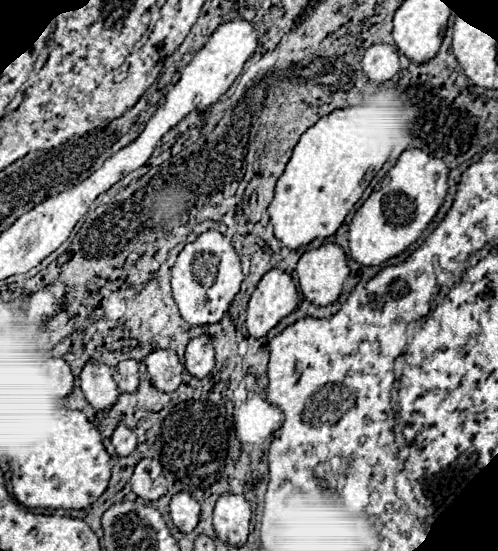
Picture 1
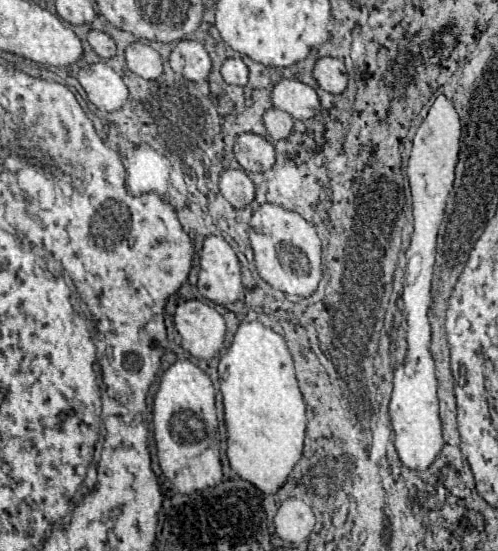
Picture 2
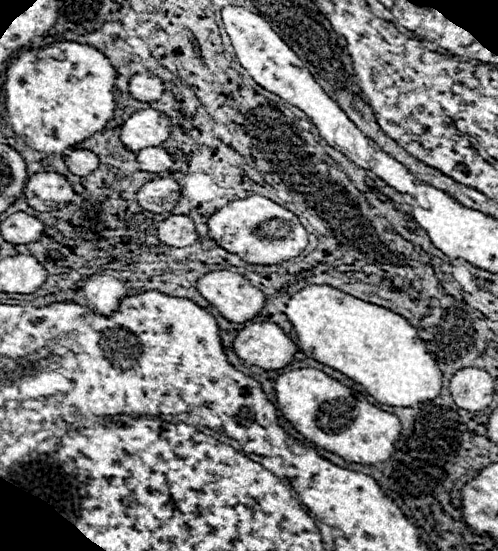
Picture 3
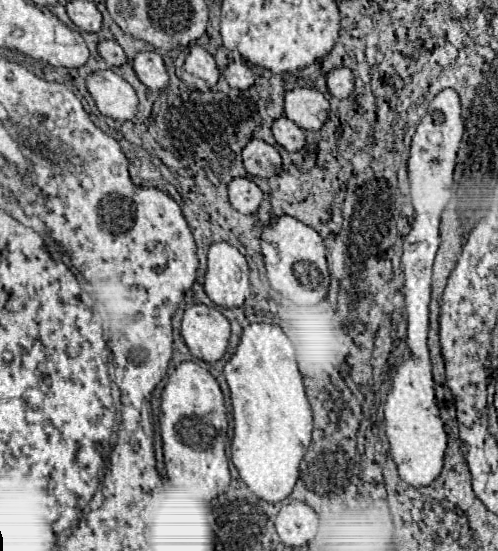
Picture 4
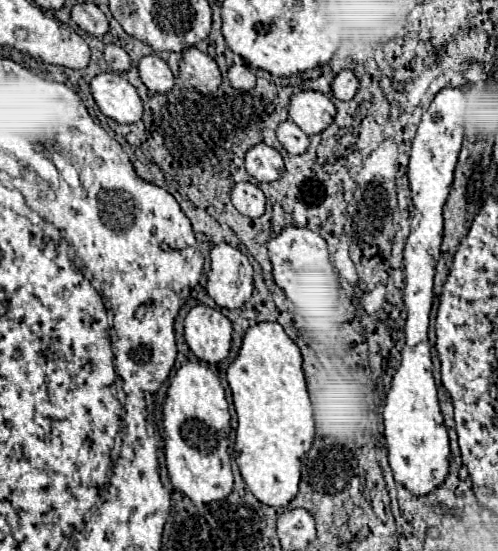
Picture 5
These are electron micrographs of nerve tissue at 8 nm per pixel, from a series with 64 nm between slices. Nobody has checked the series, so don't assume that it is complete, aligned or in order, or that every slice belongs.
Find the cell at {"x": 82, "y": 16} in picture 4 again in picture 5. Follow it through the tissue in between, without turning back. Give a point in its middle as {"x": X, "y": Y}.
{"x": 92, "y": 21}

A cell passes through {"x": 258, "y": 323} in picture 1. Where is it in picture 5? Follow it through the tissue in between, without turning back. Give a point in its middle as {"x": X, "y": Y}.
{"x": 231, "y": 281}

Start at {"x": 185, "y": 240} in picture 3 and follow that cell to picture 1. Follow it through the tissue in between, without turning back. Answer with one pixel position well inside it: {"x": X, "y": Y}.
{"x": 200, "y": 357}

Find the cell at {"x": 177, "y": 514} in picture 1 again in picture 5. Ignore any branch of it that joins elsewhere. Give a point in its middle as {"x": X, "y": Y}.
{"x": 155, "y": 74}

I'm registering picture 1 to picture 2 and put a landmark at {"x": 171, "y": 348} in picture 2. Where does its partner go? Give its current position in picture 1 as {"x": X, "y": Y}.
{"x": 355, "y": 274}

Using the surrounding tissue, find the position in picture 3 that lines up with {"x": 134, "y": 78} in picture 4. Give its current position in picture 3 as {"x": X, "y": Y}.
{"x": 22, "y": 246}

